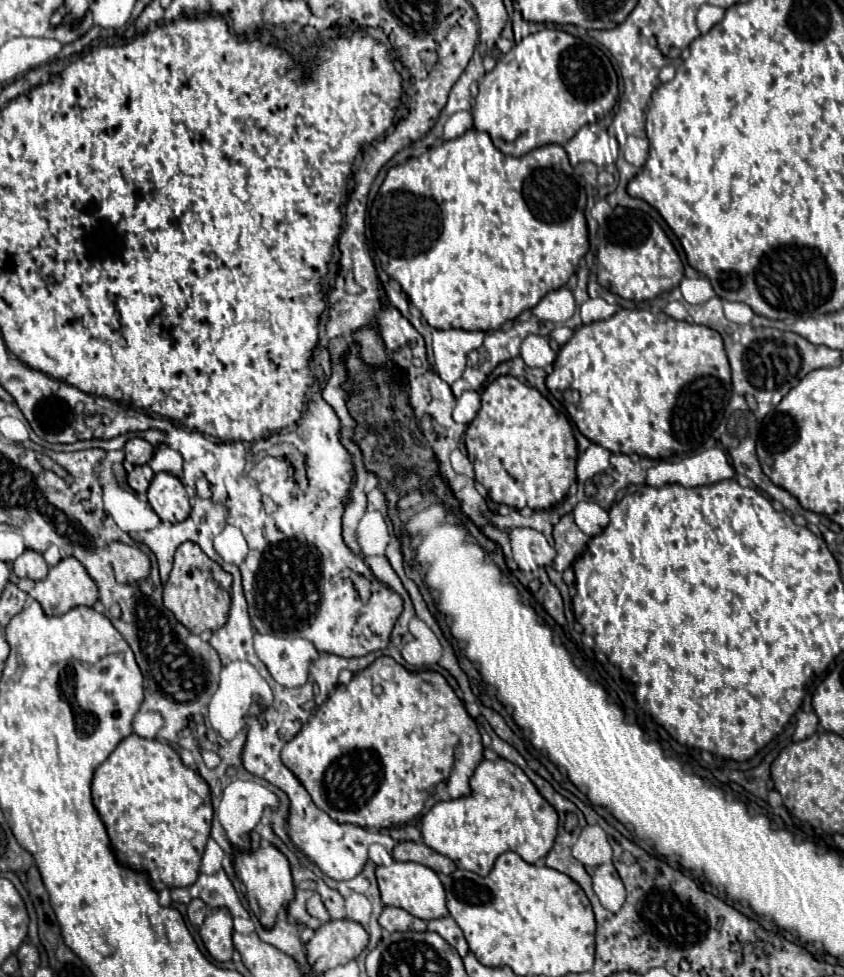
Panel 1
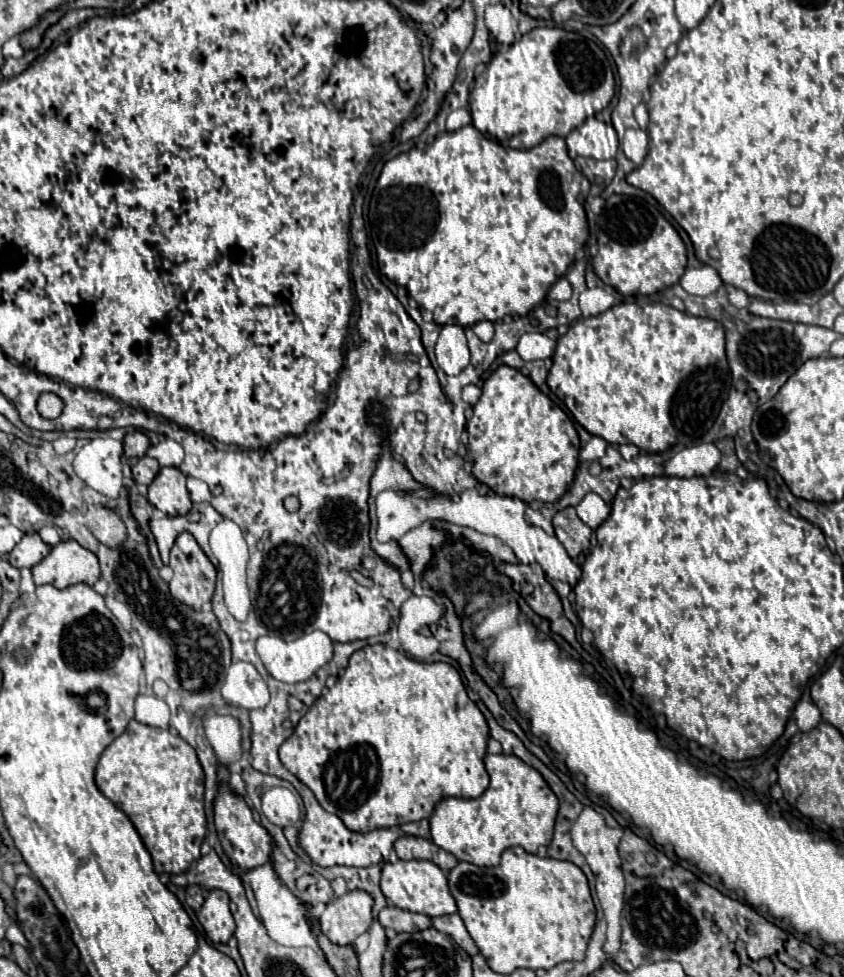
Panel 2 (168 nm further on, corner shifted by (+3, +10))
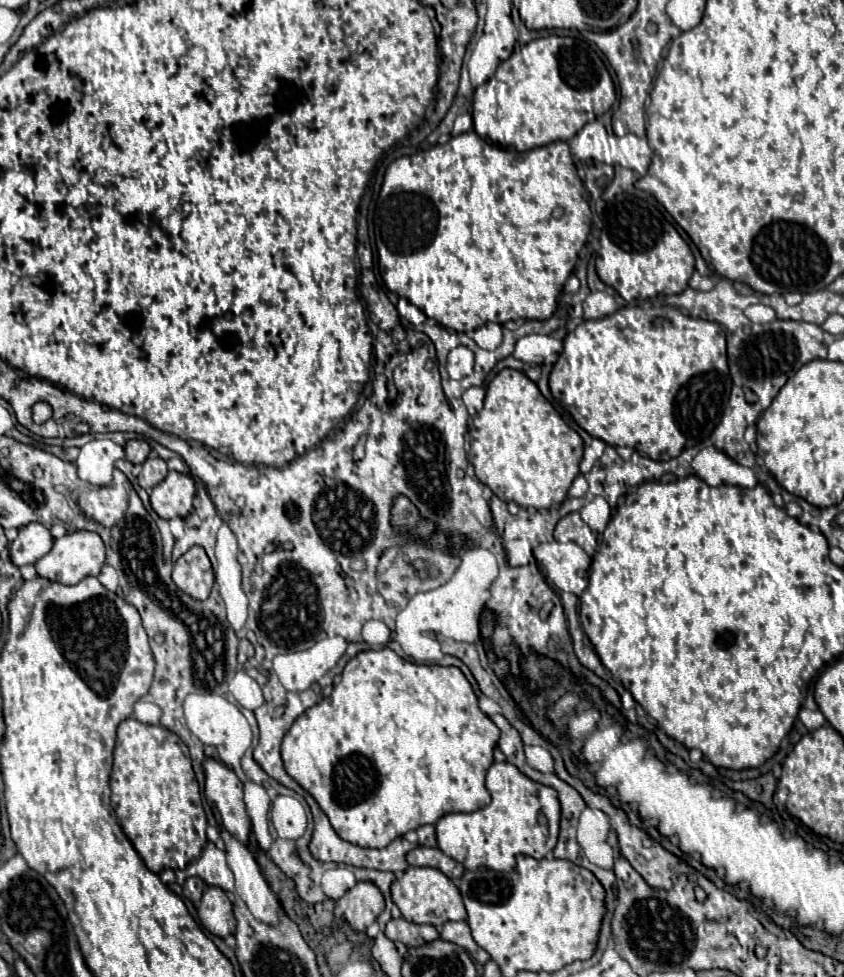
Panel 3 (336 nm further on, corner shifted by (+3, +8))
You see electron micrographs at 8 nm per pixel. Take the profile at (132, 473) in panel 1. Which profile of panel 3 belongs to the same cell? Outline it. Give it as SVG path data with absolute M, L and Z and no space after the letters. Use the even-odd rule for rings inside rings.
M148 458L144 464L142 464L142 472L138 476L138 484L146 490L150 490L152 486L156 486L158 482L164 480L164 476L168 474L168 468L166 468L166 462L162 458Z

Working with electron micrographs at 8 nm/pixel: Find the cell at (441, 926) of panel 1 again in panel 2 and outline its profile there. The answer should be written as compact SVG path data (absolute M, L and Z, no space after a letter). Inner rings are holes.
M446 914L446 916L438 916L432 918L432 926L444 934L448 934L462 950L466 950L470 956L474 956L478 952L478 946L472 942L462 918L458 914Z

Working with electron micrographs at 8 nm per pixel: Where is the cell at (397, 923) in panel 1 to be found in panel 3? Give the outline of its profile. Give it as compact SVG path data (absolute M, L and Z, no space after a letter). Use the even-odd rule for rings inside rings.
M396 918L396 920L390 920L386 924L386 936L394 942L402 942L404 946L420 946L424 944L422 936L420 936L420 926L414 924L414 922L408 922L404 918Z

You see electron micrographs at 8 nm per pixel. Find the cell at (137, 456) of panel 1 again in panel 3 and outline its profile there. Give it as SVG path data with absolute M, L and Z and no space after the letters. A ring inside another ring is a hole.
M132 438L132 440L128 440L126 446L124 446L124 450L126 450L126 458L128 458L132 464L142 464L142 462L148 458L148 454L150 454L150 446L148 446L148 442L142 440L142 438Z

